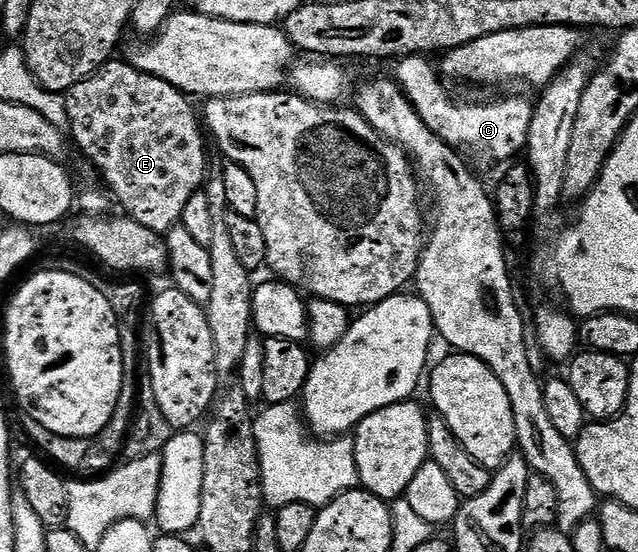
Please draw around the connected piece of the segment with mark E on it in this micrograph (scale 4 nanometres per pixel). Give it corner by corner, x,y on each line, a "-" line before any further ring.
119,58
112,59
103,65
98,72
87,79
77,82
77,86
70,89
65,94
67,104
67,114
69,122
69,134
73,136
73,140
77,147
84,152
86,163
90,164
96,173
98,171
103,175
106,191
113,197
114,203
120,204
122,211
127,219
137,222
141,226
145,226
145,230
153,230
160,234
166,234
176,224
180,223
185,210
185,202
189,202
189,198
193,198
193,194
200,191
204,187
205,181
209,175
207,169
207,144
205,139
205,130
201,125
200,117
197,115
197,108
194,108
192,101
188,99
179,89
169,86
169,82
165,82
156,76
150,76
138,70
130,64
130,62
119,61

